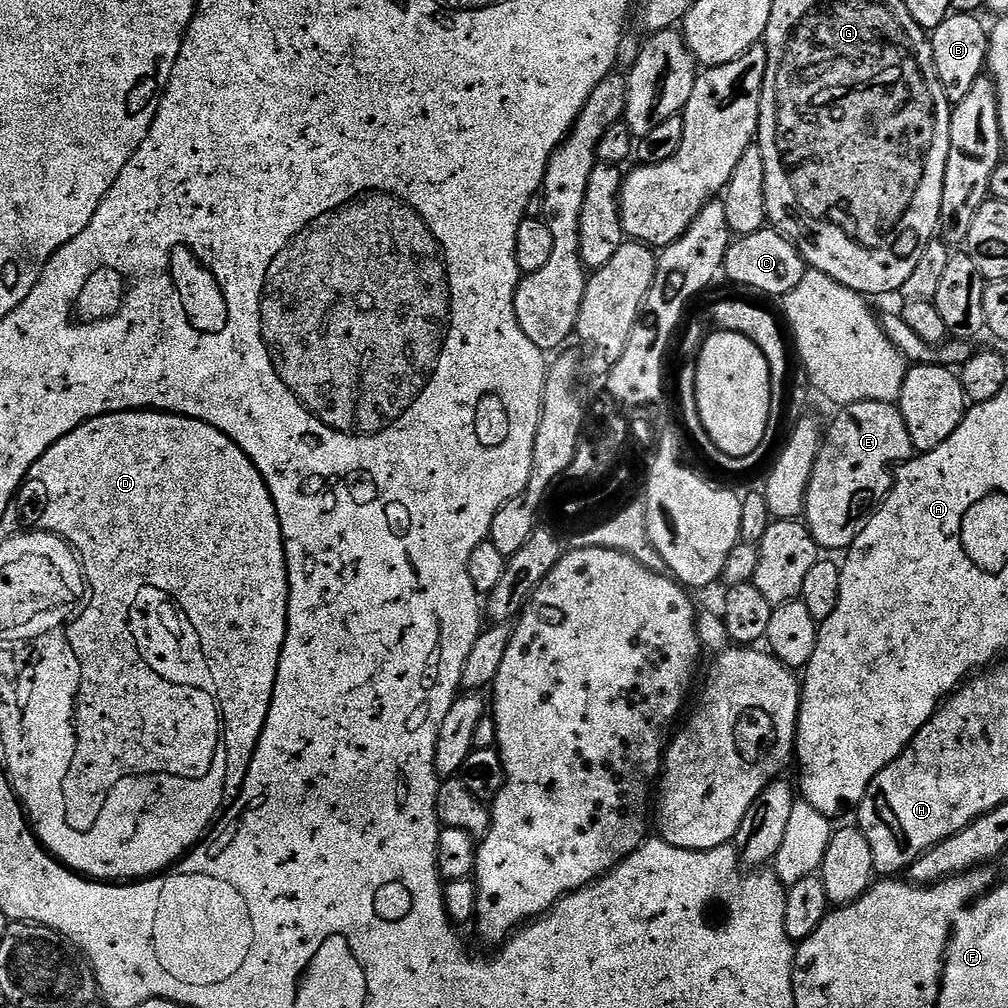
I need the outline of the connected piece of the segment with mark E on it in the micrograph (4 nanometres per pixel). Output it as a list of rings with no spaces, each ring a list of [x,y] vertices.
[[[858,402],[846,404],[826,428],[820,453],[806,490],[803,519],[821,549],[851,548],[866,522],[892,491],[894,469],[911,460],[914,449],[906,422],[896,404]]]

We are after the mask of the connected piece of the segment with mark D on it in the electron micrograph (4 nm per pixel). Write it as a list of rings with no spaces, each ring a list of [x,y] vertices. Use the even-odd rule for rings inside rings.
[[[137,410],[135,412],[111,412],[105,416],[94,416],[85,424],[77,424],[74,430],[70,430],[64,436],[52,441],[50,450],[46,450],[37,457],[28,469],[28,478],[23,481],[22,487],[16,493],[14,500],[22,500],[26,494],[30,494],[30,500],[56,500],[66,496],[62,500],[60,510],[66,510],[64,504],[68,504],[70,512],[58,514],[58,530],[62,532],[82,532],[82,548],[86,548],[88,558],[102,558],[102,582],[94,582],[99,602],[96,612],[112,616],[116,608],[124,608],[124,588],[132,588],[136,584],[136,572],[142,572],[142,584],[160,585],[175,593],[179,597],[184,608],[191,613],[195,620],[196,628],[199,628],[202,642],[210,642],[210,648],[216,648],[216,658],[224,658],[224,646],[226,646],[226,658],[228,664],[236,666],[240,664],[242,680],[246,680],[246,694],[248,694],[248,706],[256,706],[256,712],[252,708],[252,728],[254,728],[254,716],[262,716],[260,704],[266,704],[266,710],[270,707],[270,694],[275,689],[276,679],[279,674],[280,655],[287,642],[288,630],[288,559],[284,553],[284,539],[282,538],[282,526],[278,522],[278,510],[274,506],[274,498],[262,478],[262,474],[250,462],[250,458],[241,450],[234,441],[222,434],[214,426],[210,426],[201,420],[191,420],[185,416],[176,416],[173,412],[158,412],[155,410]],[[88,548],[100,548],[100,552],[88,552]]]

